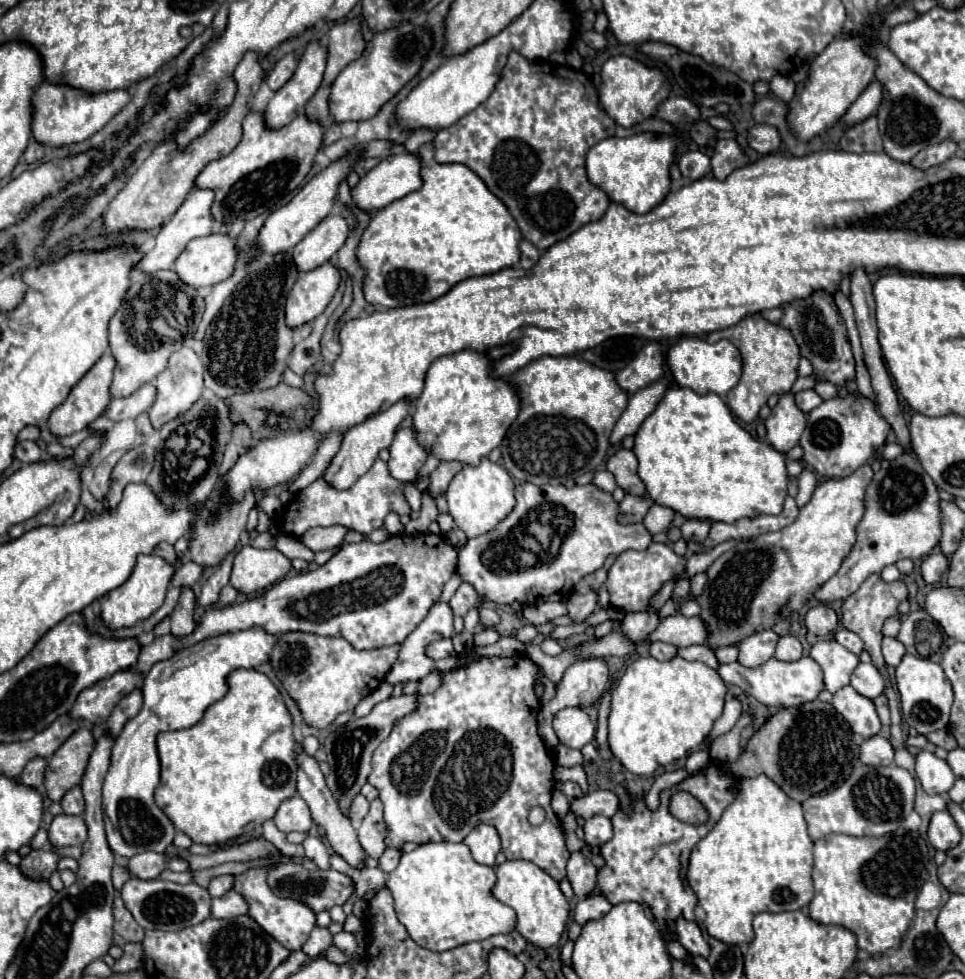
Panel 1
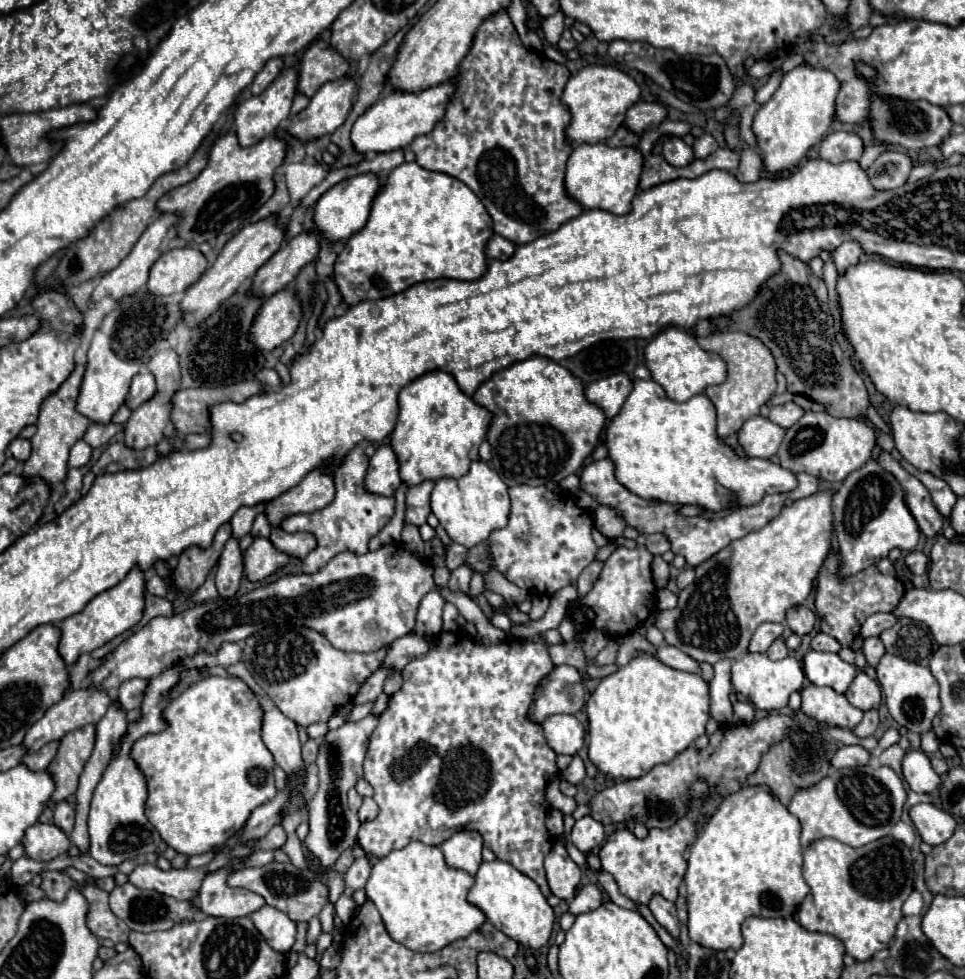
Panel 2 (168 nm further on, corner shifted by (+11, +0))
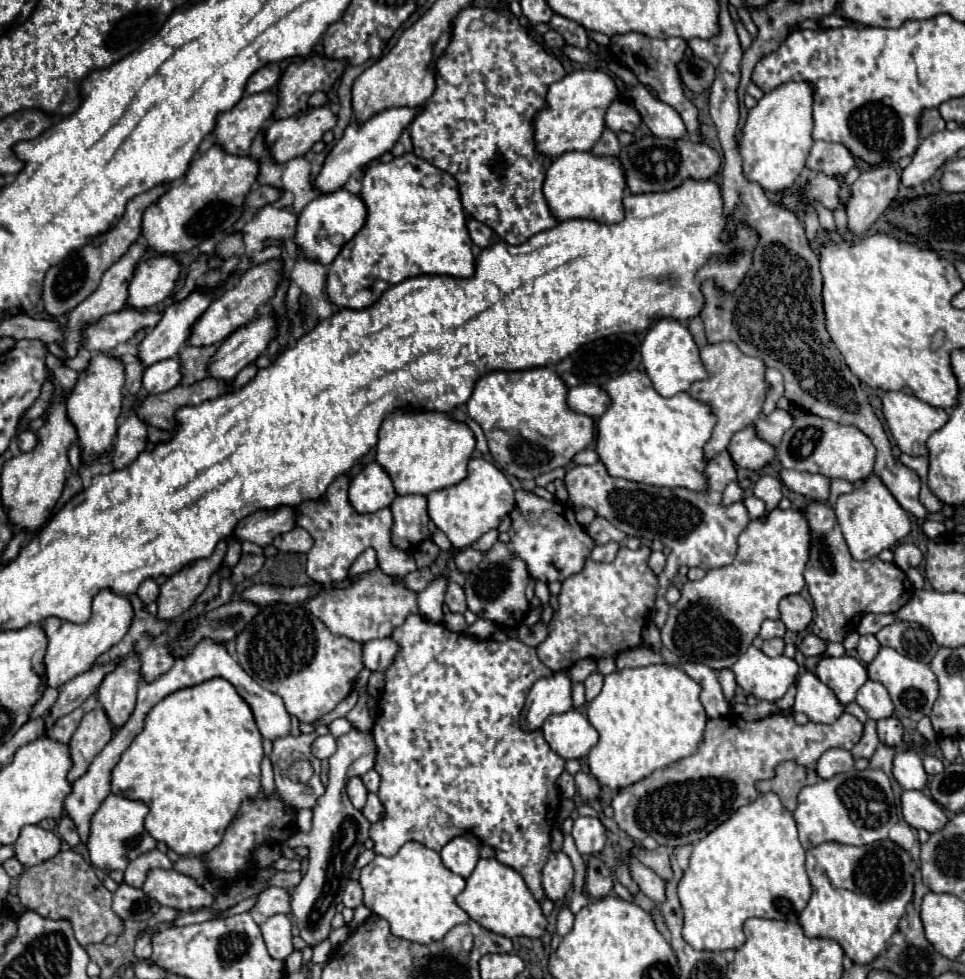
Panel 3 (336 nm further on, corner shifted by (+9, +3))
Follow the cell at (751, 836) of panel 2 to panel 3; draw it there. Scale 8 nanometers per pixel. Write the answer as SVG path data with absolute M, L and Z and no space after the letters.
M766 793L766 795L760 795L754 803L750 805L744 805L742 809L738 809L728 821L724 821L720 827L716 827L710 835L706 835L702 841L698 841L694 845L694 851L690 855L690 865L688 869L684 871L680 883L678 883L678 897L680 897L680 905L682 905L682 911L684 911L684 929L682 929L682 937L684 941L692 947L692 949L698 949L698 951L726 951L726 949L740 949L746 941L744 933L742 933L742 923L750 917L764 917L764 919L784 919L784 921L798 921L798 915L800 911L806 907L808 899L812 895L812 885L810 885L810 879L806 875L806 869L804 869L804 849L798 841L798 831L796 831L796 823L794 823L794 817L792 813L780 803L778 795L776 793Z

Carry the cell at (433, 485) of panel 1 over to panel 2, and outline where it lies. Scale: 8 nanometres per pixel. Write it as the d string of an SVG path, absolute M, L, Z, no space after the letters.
M424 480L424 484L416 484L406 492L406 522L422 526L430 514L430 494L434 488L434 480Z

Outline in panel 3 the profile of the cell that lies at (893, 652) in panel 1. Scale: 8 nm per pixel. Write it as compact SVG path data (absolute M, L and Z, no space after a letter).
M862 635L860 641L858 641L858 647L856 647L856 653L858 653L858 659L862 663L870 663L876 653L880 651L880 643L876 641L874 635Z

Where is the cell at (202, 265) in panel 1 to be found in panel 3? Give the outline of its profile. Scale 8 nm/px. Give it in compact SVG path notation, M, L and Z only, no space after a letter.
M170 255L140 261L128 285L128 305L148 309L172 295L180 277L180 265Z

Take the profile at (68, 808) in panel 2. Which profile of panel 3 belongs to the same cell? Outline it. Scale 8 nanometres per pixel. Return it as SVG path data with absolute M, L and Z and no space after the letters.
M64 815L64 817L60 819L60 823L58 823L58 835L60 835L70 847L76 847L76 845L80 843L80 837L78 837L78 833L76 833L76 827L74 827L74 823L72 823L72 819L70 819L68 815Z

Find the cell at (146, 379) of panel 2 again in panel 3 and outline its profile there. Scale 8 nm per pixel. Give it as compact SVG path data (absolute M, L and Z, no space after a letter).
M164 359L164 361L158 361L154 363L152 367L148 367L144 371L144 389L152 395L156 393L164 393L164 391L170 391L172 387L176 387L182 379L182 373L180 373L180 361L178 359Z

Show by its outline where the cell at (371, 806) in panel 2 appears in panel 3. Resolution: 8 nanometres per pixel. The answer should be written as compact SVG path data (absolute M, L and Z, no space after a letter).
M368 793L368 801L366 801L366 807L362 809L362 813L372 823L378 821L384 815L384 805L380 803L380 799L378 799L376 793Z

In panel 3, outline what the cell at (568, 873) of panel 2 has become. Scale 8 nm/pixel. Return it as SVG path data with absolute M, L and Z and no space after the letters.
M552 853L542 869L542 889L548 899L560 901L572 887L574 867L566 853Z

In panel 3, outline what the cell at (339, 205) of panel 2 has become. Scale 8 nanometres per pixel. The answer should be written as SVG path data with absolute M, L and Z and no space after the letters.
M338 189L334 193L316 197L314 201L310 201L300 211L294 243L298 247L298 253L306 261L316 261L316 263L328 267L334 261L334 257L340 253L344 241L350 241L362 229L364 221L366 221L366 205L364 205L364 201L358 195L348 193L346 189Z

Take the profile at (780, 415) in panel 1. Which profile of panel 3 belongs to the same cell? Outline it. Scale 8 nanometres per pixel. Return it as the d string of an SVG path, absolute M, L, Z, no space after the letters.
M746 427L730 439L728 455L736 469L758 471L770 463L770 459L776 455L776 451L772 445L758 439L752 427Z

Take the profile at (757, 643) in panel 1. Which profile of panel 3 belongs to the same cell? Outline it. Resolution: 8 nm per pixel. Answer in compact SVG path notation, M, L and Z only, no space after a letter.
M778 619L778 621L764 621L762 629L760 629L760 639L772 639L772 637L784 637L786 633L786 625Z

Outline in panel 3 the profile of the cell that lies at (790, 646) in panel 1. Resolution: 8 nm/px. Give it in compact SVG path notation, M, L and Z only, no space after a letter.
M766 639L762 641L762 651L770 657L776 657L776 655L782 655L784 651L784 641L782 639Z

